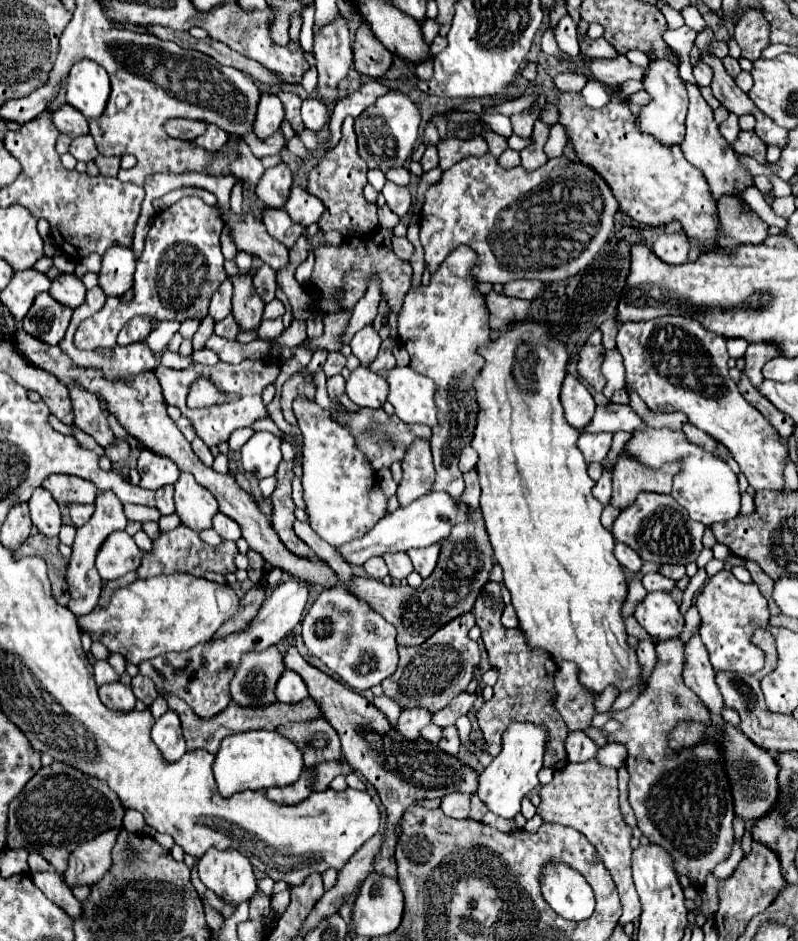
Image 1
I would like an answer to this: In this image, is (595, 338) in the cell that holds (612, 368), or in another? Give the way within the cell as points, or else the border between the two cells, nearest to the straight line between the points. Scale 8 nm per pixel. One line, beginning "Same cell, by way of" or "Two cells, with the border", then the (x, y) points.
Two cells, with the border (603, 393), (603, 390), (606, 386), (606, 378), (605, 376), (603, 376), (602, 373), (602, 365), (605, 359), (606, 350)

